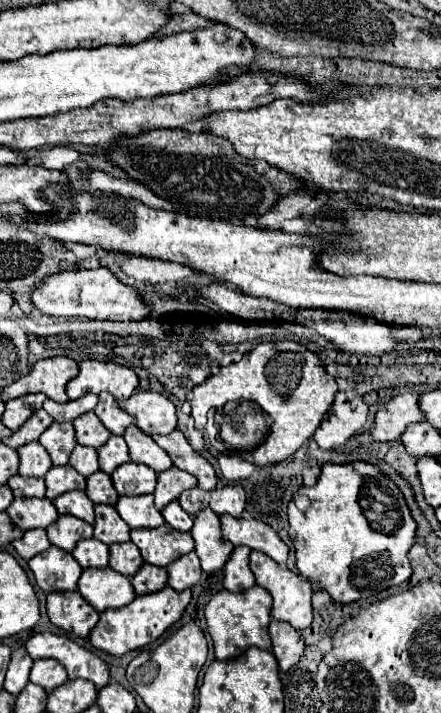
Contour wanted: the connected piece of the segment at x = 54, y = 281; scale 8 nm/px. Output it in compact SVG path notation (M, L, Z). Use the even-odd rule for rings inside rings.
M107 267L97 269L79 269L79 271L63 271L45 277L31 293L33 305L45 313L55 317L87 317L87 319L100 321L139 321L149 313L147 303L141 295L123 285Z

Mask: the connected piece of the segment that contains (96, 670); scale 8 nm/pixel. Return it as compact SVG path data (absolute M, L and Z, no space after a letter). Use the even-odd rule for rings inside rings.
M35 633L25 643L27 653L31 659L55 659L59 661L67 673L69 679L87 679L95 683L97 689L105 687L109 683L109 669L107 665L91 651L79 647L75 641L71 641L65 635L55 633Z

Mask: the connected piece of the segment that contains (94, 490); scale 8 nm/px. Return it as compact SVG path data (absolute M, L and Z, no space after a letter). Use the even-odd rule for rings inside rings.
M97 471L91 477L87 477L87 497L93 503L107 503L107 505L115 505L119 499L111 483L111 477L103 471Z

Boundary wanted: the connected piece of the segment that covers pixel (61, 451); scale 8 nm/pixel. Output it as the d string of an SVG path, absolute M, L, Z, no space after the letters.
M51 423L39 437L39 443L47 449L53 465L67 465L69 455L77 445L73 423Z

